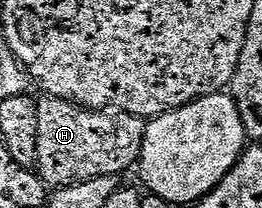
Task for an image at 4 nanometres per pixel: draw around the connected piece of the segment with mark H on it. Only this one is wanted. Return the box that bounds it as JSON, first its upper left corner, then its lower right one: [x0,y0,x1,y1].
[38,99,145,190]

